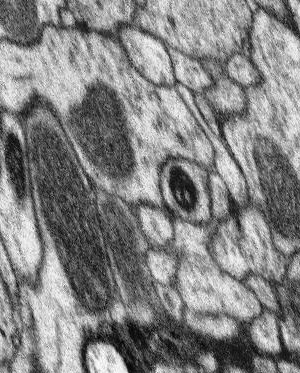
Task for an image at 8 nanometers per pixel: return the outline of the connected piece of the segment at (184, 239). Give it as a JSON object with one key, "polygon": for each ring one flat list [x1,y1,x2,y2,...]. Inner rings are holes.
{"polygon":[[210,173,210,190,212,191,212,221,198,225,181,217,173,217,174,237,166,248,178,263,172,286,181,296,186,310,202,315,227,315,243,324,245,329,264,312,262,302,257,295,228,272,220,268,214,259,210,246,220,225,234,214,234,200,229,187,219,173]]}

